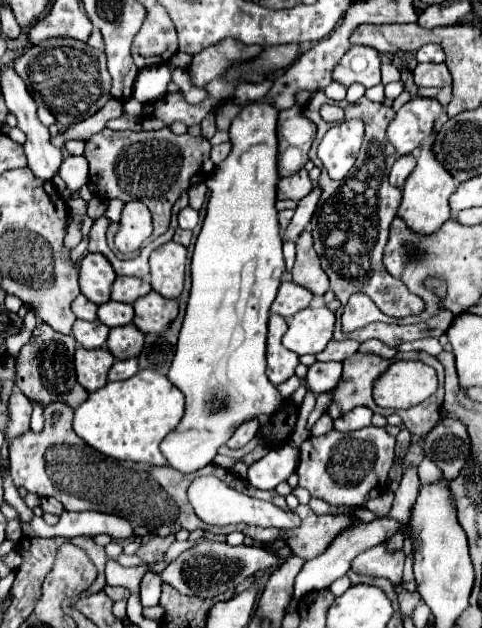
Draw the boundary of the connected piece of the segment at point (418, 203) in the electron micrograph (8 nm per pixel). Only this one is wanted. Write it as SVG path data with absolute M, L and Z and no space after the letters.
M435 131L431 133L431 137L427 139L427 143L421 147L421 155L417 159L417 167L415 171L407 177L405 185L403 185L403 199L399 205L397 215L417 233L433 233L437 231L447 217L451 217L451 209L449 209L449 197L453 195L453 191L457 189L459 181L455 177L451 177L451 173L443 167L443 163L439 163L439 159L435 159L435 153L431 153L433 141L435 141Z

